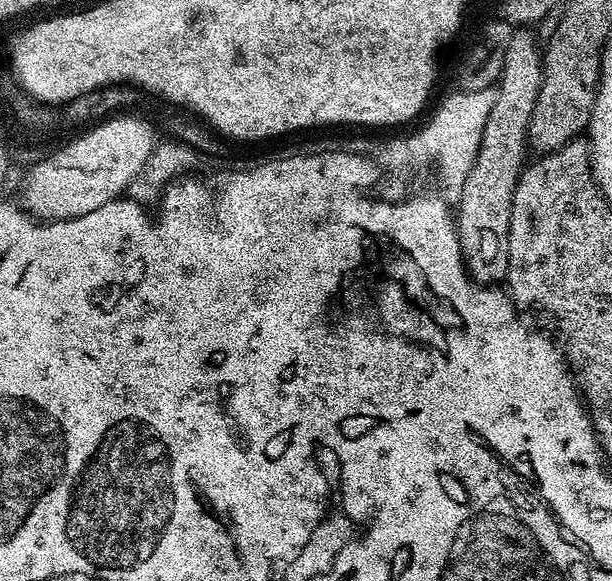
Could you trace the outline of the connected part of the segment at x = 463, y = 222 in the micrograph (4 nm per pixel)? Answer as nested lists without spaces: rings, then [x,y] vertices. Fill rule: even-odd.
[[[519,30],[512,40],[506,41],[503,75],[497,81],[499,93],[494,93],[491,102],[491,113],[485,122],[485,130],[481,138],[481,146],[462,188],[458,189],[459,212],[457,208],[457,231],[459,245],[463,251],[463,262],[467,266],[467,274],[476,284],[484,286],[499,286],[506,281],[509,270],[509,222],[513,210],[513,194],[519,173],[524,167],[524,152],[528,149],[527,126],[537,100],[537,90],[543,77],[543,57],[541,48],[535,45],[530,31]]]

